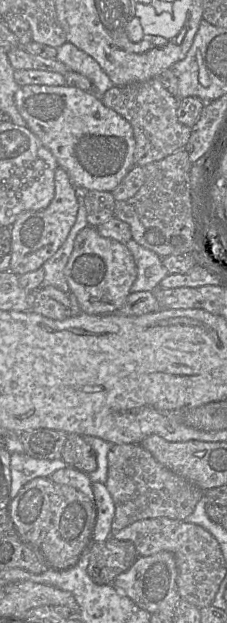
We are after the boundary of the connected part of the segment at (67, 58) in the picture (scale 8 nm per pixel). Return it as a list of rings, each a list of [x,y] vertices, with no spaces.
[[[67,41],[56,49],[56,59],[68,66],[71,71],[86,76],[92,82],[95,93],[99,97],[114,86],[99,63],[72,43]]]

